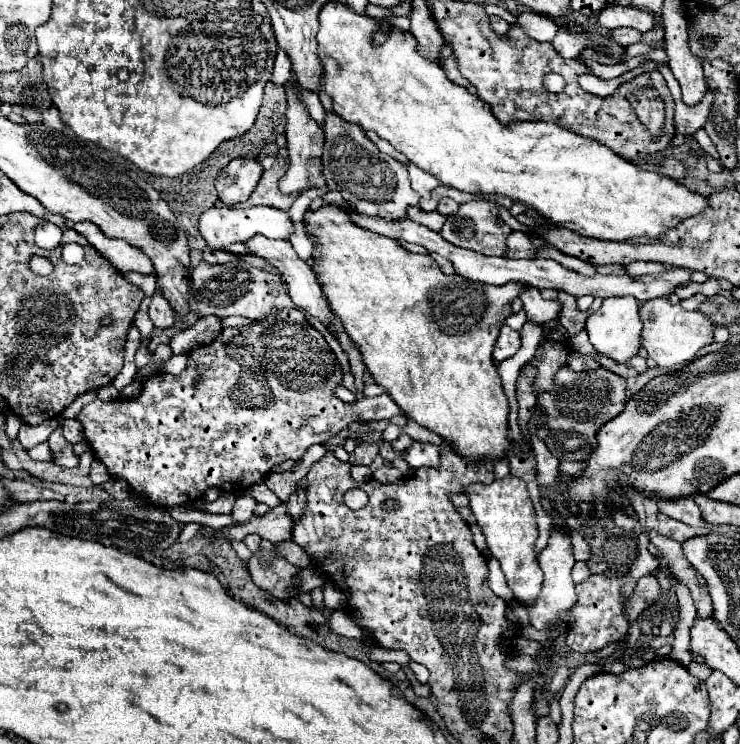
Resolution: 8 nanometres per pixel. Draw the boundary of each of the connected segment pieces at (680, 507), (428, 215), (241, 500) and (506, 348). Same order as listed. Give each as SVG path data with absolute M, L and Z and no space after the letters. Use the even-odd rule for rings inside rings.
M684 498L684 500L656 500L658 508L662 514L668 514L674 520L680 520L688 526L704 526L706 522L702 520L702 512L700 508L694 504L692 498Z
M410 208L408 210L410 212L410 218L414 220L414 222L420 222L422 226L428 226L430 230L436 230L436 232L440 232L440 228L442 228L442 224L446 222L446 216L444 214L440 214L438 210L434 210L434 212L420 212L418 208Z
M240 494L234 502L234 512L232 516L238 520L238 522L248 522L256 510L256 500L250 496L250 494Z
M504 324L500 330L500 336L496 340L496 346L494 346L494 360L502 362L502 360L514 356L518 352L518 348L520 348L518 332L514 332L510 326Z

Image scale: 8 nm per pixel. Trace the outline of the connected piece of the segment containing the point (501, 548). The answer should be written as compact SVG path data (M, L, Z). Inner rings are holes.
M506 476L494 480L492 484L470 484L466 486L464 494L468 496L468 506L486 536L488 550L494 554L494 558L498 558L514 596L524 604L532 604L542 588L542 570L534 556L538 528L526 482L514 476Z

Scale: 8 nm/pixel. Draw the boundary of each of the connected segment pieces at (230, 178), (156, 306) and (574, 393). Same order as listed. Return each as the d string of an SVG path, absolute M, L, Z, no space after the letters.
M234 158L230 160L216 176L214 186L218 192L218 198L224 204L240 204L246 202L256 188L260 176L262 176L262 166L254 158Z
M156 292L152 296L152 304L150 304L148 314L150 314L150 320L156 328L170 328L174 324L174 310L166 302L166 298L160 296L160 292Z
M564 366L556 372L552 390L538 394L538 406L546 414L546 420L538 426L538 438L544 440L550 454L554 454L560 462L584 462L596 448L596 432L602 424L606 424L624 410L624 402L624 378L604 368L574 372L572 368Z

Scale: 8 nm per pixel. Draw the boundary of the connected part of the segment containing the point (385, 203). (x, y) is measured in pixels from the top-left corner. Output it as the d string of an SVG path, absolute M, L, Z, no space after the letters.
M326 112L324 142L324 176L330 190L342 192L344 200L360 214L380 216L384 220L406 218L406 208L418 206L420 196L412 190L408 170L402 162L388 154L382 154L374 142L370 142L358 124L348 124L334 112Z

